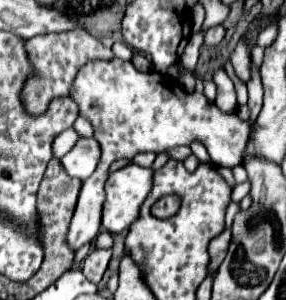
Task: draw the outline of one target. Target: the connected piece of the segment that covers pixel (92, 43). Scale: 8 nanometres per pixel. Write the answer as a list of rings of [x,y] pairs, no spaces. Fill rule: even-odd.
[[[86,30],[62,32],[58,36],[36,36],[36,38],[26,40],[24,48],[26,48],[30,66],[32,66],[32,74],[26,78],[22,86],[20,102],[28,116],[42,116],[54,98],[70,96],[72,82],[84,64],[92,60],[112,60],[114,58],[112,48],[106,48],[98,38],[94,38]]]

